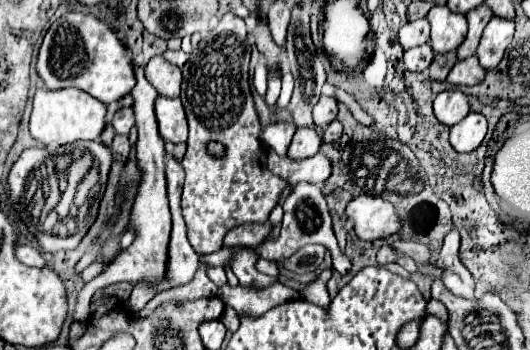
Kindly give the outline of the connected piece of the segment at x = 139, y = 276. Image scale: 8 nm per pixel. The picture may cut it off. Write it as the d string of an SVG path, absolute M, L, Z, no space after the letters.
M134 65L134 75L136 75L136 87L130 91L134 99L134 113L136 113L136 127L138 127L138 165L144 171L144 181L140 185L134 209L132 209L132 221L130 227L138 229L136 241L124 249L112 263L110 267L100 273L96 279L88 281L82 291L78 293L78 301L72 313L72 321L82 321L88 317L88 305L92 301L92 295L98 291L98 287L116 283L116 281L128 281L132 285L138 285L138 281L144 283L160 283L166 279L166 267L168 267L168 237L170 237L170 211L168 211L168 199L166 199L166 177L164 177L164 141L158 133L158 123L154 115L154 101L158 97L156 89L146 81L144 69Z

